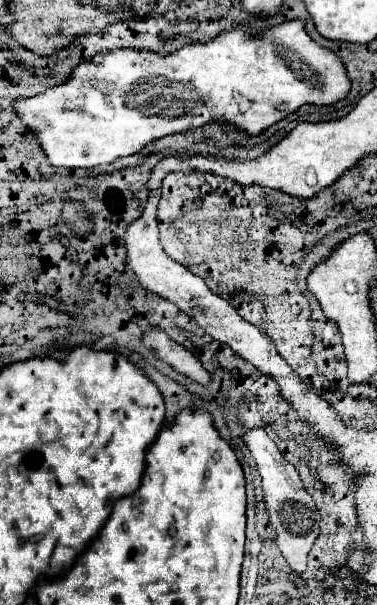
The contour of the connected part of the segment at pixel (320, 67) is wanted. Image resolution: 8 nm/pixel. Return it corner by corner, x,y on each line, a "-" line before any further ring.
302,20
284,22
252,38
246,28
222,32
206,44
190,44
162,58
154,52
116,50
104,52
98,60
82,62
66,84
46,90
34,98
16,100
16,114
32,128
52,166
98,168
116,158
138,154
146,144
168,134
182,134
208,122
230,124
248,136
260,136
272,124
284,120
300,106
332,106
350,92
350,78
344,62
328,48
318,46
304,28

